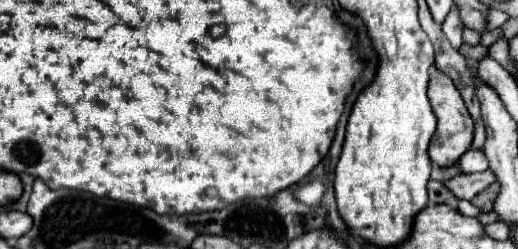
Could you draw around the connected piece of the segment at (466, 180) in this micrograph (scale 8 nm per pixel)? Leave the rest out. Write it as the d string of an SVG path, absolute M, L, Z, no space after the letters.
M491 171L475 173L475 175L455 175L453 179L445 181L445 187L451 191L455 199L473 199L479 191L487 189L495 181Z

